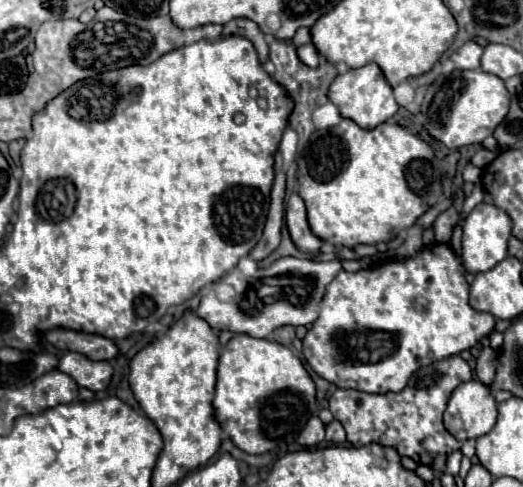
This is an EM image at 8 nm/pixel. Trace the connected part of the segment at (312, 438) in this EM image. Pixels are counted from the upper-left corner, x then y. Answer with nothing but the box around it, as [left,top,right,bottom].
[297,416,325,446]

